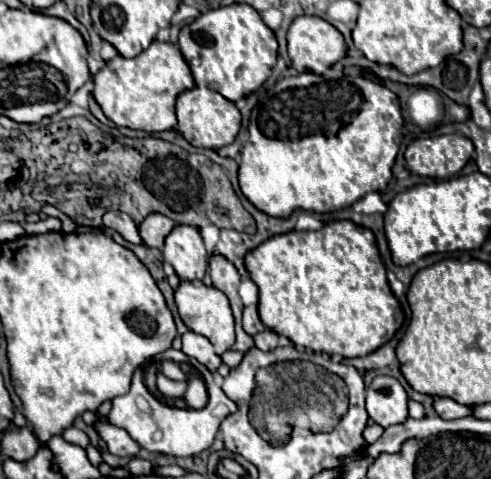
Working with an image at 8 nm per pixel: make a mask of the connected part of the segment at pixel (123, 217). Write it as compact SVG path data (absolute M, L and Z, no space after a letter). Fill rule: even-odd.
M108 211L104 215L104 225L118 231L126 241L134 243L134 245L142 245L142 239L140 239L140 233L138 233L138 227L136 223L132 221L130 215L122 213L122 211Z

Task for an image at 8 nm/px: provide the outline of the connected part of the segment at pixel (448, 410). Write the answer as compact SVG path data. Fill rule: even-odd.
M436 397L432 407L442 419L460 419L460 417L468 417L472 413L472 407L460 405L448 397Z

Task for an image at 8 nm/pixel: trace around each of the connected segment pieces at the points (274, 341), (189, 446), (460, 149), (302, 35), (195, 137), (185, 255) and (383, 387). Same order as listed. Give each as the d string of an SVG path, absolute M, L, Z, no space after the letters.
M266 329L266 331L254 335L254 343L256 343L256 347L258 347L260 351L272 351L272 349L276 349L276 345L278 345L278 335L276 335L274 331Z
M168 349L156 357L158 361L174 361L174 363L189 363L202 376L208 389L208 405L204 409L176 409L160 403L144 385L142 371L138 369L132 377L132 387L126 395L120 395L112 401L112 411L108 413L108 423L122 427L130 433L134 441L140 443L142 449L172 455L172 457L192 457L202 453L214 443L214 437L218 433L220 423L236 411L236 403L224 395L221 387L215 383L214 375L197 360L184 355L182 351Z
M440 135L414 139L404 157L412 173L434 179L448 179L456 175L472 157L474 145L462 135Z
M300 15L300 19L294 19L287 32L287 50L292 67L298 73L310 71L316 75L322 75L324 69L334 65L346 55L346 45L342 33L330 25L324 19L316 19L314 15Z
M194 87L190 91L180 93L176 101L176 115L178 115L176 129L194 147L220 149L224 145L230 145L240 131L240 111L232 101L224 99L218 91L212 89Z
M176 225L164 243L162 257L182 281L196 281L206 275L208 251L196 227Z
M378 375L366 389L366 411L380 427L404 423L408 417L408 395L398 379Z

